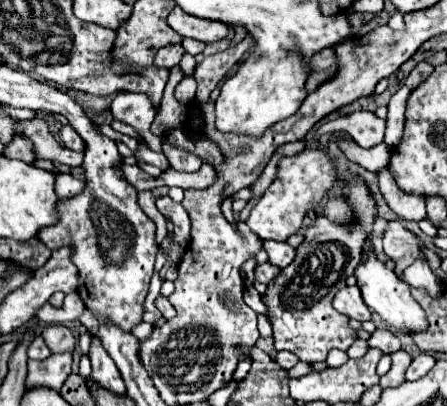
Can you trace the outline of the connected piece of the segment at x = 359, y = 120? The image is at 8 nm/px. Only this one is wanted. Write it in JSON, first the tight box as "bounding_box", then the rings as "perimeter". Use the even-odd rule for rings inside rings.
{"bounding_box":[315,111,386,149],"perimeter":[[[356,111],[356,113],[350,113],[346,117],[340,117],[336,121],[322,125],[316,131],[315,137],[319,138],[323,134],[334,133],[334,131],[344,131],[360,147],[368,149],[368,147],[374,147],[384,141],[384,129],[386,129],[384,119],[378,119],[370,111]]]}

